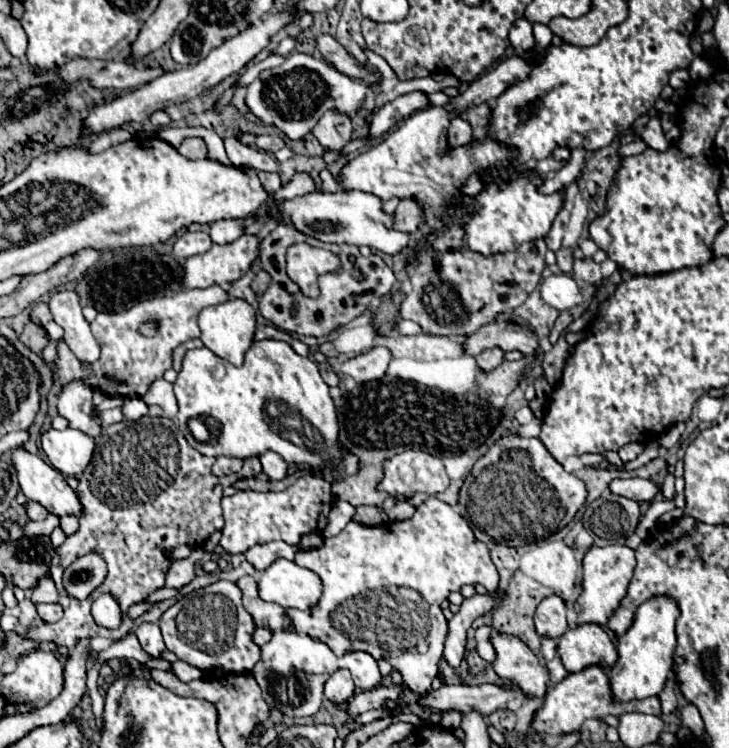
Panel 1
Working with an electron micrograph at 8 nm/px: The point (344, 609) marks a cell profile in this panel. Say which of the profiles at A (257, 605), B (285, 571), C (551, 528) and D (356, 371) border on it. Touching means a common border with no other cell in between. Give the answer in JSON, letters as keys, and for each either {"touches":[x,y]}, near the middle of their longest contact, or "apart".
{"A":{"touches":[290,619]},"B":{"touches":[322,586]},"C":{"touches":[476,535]},"D":"apart"}

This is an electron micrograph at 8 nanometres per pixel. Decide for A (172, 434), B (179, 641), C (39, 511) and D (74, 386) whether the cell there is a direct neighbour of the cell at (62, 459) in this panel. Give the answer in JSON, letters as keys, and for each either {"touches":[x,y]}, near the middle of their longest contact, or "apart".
{"A":{"touches":[91,457]},"B":"apart","C":"apart","D":{"touches":[82,432]}}

